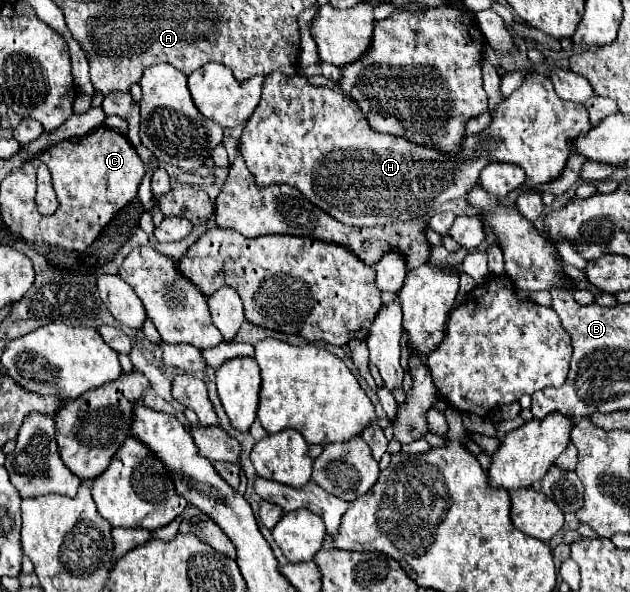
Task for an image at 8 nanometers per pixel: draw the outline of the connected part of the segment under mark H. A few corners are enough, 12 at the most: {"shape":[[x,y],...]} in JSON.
{"shape":[[533,70],[457,152],[271,72],[241,152],[347,226],[429,218],[491,162],[551,182],[591,124]]}

